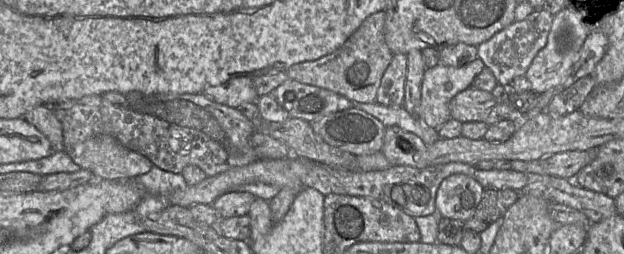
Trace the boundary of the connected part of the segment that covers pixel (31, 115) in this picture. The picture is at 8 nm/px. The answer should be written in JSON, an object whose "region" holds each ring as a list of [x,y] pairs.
{"region":[[[36,106],[26,112],[22,118],[35,126],[48,138],[53,151],[64,151],[62,124],[56,117],[51,106]]]}

